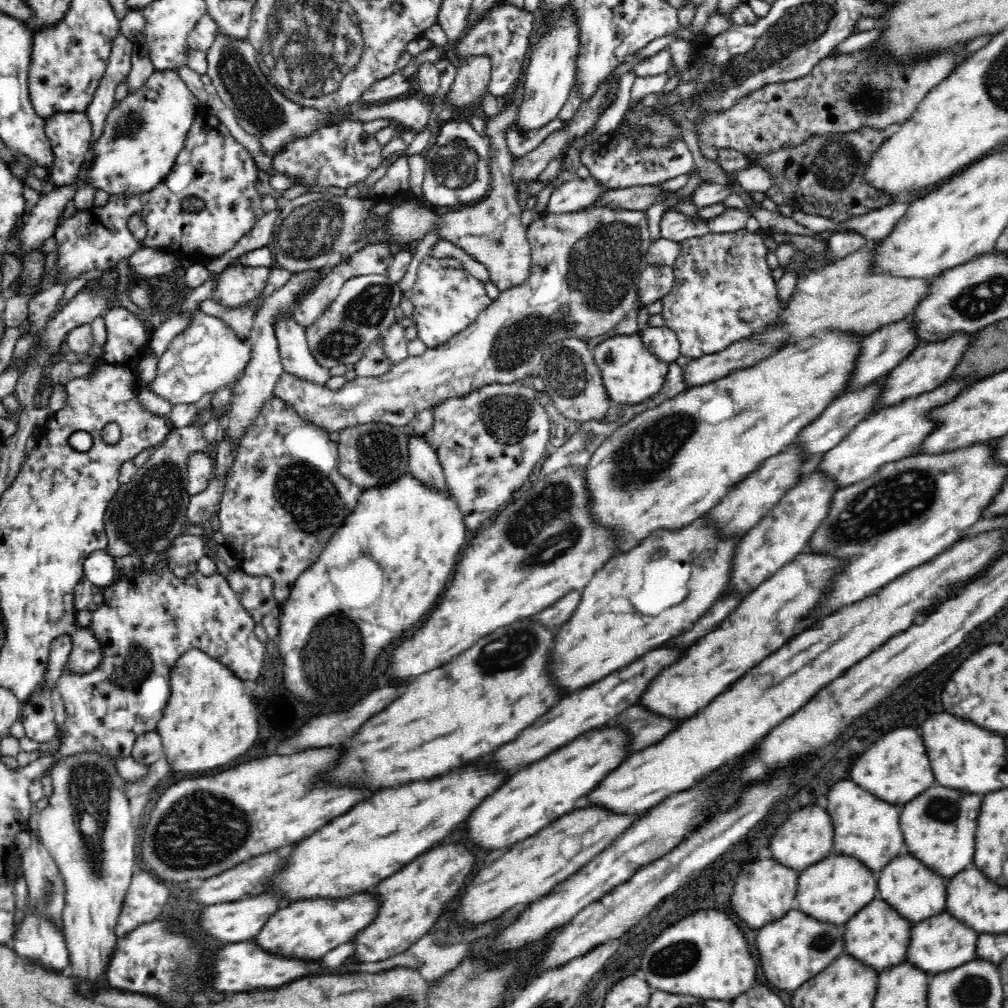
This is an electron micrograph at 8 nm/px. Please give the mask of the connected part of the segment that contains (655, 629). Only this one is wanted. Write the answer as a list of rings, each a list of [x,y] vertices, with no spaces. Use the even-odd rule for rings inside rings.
[[[703,515],[682,529],[652,532],[634,550],[610,558],[581,591],[580,602],[572,616],[559,625],[562,636],[558,636],[558,680],[562,680],[566,696],[570,696],[570,692],[578,692],[578,688],[586,688],[586,684],[594,684],[594,680],[602,680],[602,676],[608,676],[626,664],[632,664],[638,656],[650,652],[650,648],[661,648],[667,640],[688,631],[730,584],[738,540],[741,540],[738,535],[727,539],[720,537],[716,527],[712,527]],[[676,562],[690,566],[688,578],[686,572],[676,572]]]

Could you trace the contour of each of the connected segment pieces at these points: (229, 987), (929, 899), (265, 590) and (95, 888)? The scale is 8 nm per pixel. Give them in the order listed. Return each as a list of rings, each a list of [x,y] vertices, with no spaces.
[[[242,941],[240,944],[228,944],[222,948],[222,956],[218,956],[218,976],[214,976],[214,990],[218,992],[244,992],[244,990],[254,990],[254,988],[274,988],[280,986],[284,982],[296,980],[300,976],[304,976],[304,968],[308,966],[306,962],[300,960],[288,960],[288,958],[278,958],[276,953],[274,956],[268,956],[266,949],[262,949],[260,945],[254,941]]]
[[[912,856],[894,858],[890,864],[886,864],[886,868],[882,868],[878,878],[878,894],[880,900],[890,900],[890,904],[894,904],[894,908],[898,908],[898,912],[902,912],[902,916],[906,916],[906,920],[914,924],[918,920],[938,916],[938,912],[944,910],[944,900],[946,900],[946,888],[942,878],[924,868]]]
[[[236,567],[230,568],[224,577],[256,622],[261,621],[266,614],[275,613],[277,604],[272,594],[270,578],[248,576]]]
[[[80,751],[76,754],[71,755],[56,755],[53,762],[53,766],[49,768],[48,773],[50,777],[50,782],[52,783],[52,794],[48,797],[48,804],[40,812],[40,818],[37,820],[39,837],[41,838],[41,843],[47,849],[50,857],[56,862],[58,866],[60,876],[62,877],[63,883],[66,886],[66,892],[64,892],[64,897],[66,900],[62,911],[62,929],[64,931],[64,936],[66,937],[66,948],[70,951],[70,970],[74,970],[74,974],[82,976],[82,978],[92,978],[94,984],[102,986],[102,972],[109,970],[109,960],[112,958],[112,952],[116,948],[117,935],[114,932],[114,927],[117,924],[118,915],[121,912],[122,903],[126,896],[126,892],[129,891],[129,884],[133,878],[134,872],[137,868],[134,866],[134,859],[136,858],[136,826],[134,822],[136,820],[136,814],[130,810],[130,799],[124,793],[124,784],[126,784],[126,779],[122,778],[122,775],[118,774],[118,770],[115,770],[114,763],[111,762],[111,758],[108,758],[103,753],[97,753],[96,751],[84,752]]]

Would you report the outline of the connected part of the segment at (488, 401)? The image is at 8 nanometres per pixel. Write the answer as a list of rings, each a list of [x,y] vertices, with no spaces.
[[[497,383],[484,385],[464,397],[448,397],[432,410],[434,424],[424,432],[423,438],[434,447],[435,454],[438,454],[449,493],[454,496],[459,510],[462,511],[463,522],[472,530],[482,526],[482,522],[486,522],[492,512],[496,512],[502,504],[512,502],[514,492],[529,486],[528,478],[544,456],[546,441],[550,436],[550,419],[536,400],[534,391],[536,390],[516,386],[516,383],[508,386]]]

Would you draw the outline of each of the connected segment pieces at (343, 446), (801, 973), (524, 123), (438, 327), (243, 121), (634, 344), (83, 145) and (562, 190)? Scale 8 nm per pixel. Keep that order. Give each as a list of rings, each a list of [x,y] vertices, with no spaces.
[[[369,423],[346,428],[339,434],[338,471],[342,476],[350,479],[352,484],[356,484],[363,490],[386,486],[408,470],[408,443],[409,435],[404,432],[404,428],[385,423]]]
[[[790,909],[782,920],[764,925],[754,936],[754,946],[758,952],[760,972],[766,982],[780,990],[796,990],[806,980],[812,979],[822,972],[834,958],[842,952],[842,932],[844,926],[830,926],[814,920],[812,916],[804,916],[800,909]]]
[[[570,3],[556,10],[540,11],[537,15],[538,22],[542,22],[545,31],[531,45],[529,63],[525,69],[524,96],[516,120],[522,129],[540,128],[554,120],[569,97],[578,72],[576,60],[580,56],[580,33],[575,11],[576,8]]]
[[[430,255],[425,256],[420,263],[417,280],[408,296],[414,306],[411,318],[417,330],[417,338],[428,349],[446,344],[447,340],[466,329],[472,321],[478,320],[478,314],[491,304],[481,281],[466,269],[446,268]]]
[[[218,30],[215,34],[214,42],[210,48],[205,52],[207,60],[206,73],[211,80],[210,89],[217,93],[220,100],[234,112],[238,117],[240,125],[244,127],[246,132],[258,137],[258,141],[262,143],[263,148],[269,153],[269,156],[278,154],[282,148],[288,144],[294,137],[301,137],[310,134],[316,125],[321,125],[328,117],[333,115],[323,114],[318,112],[315,108],[304,108],[285,96],[282,96],[274,86],[269,83],[269,80],[264,76],[258,64],[258,57],[252,43],[246,39],[236,39],[228,34]]]
[[[637,333],[613,335],[601,340],[593,360],[600,369],[609,399],[616,406],[640,404],[652,398],[661,391],[669,370],[669,365],[659,360]]]
[[[88,112],[54,114],[45,121],[45,129],[54,155],[49,176],[56,186],[73,183],[86,160],[93,134]]]
[[[567,177],[566,182],[551,194],[545,208],[536,211],[536,218],[533,220],[546,217],[548,213],[578,212],[580,209],[588,208],[589,204],[606,190],[607,188],[598,186],[593,178],[583,180],[579,177]]]

